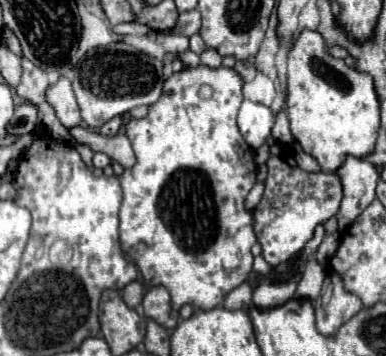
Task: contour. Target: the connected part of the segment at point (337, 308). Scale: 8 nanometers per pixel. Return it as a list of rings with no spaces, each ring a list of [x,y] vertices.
[[[329,272],[319,298],[313,302],[313,308],[317,318],[317,330],[323,336],[333,336],[339,326],[343,326],[363,308],[363,304],[355,294],[343,288],[339,274]]]

